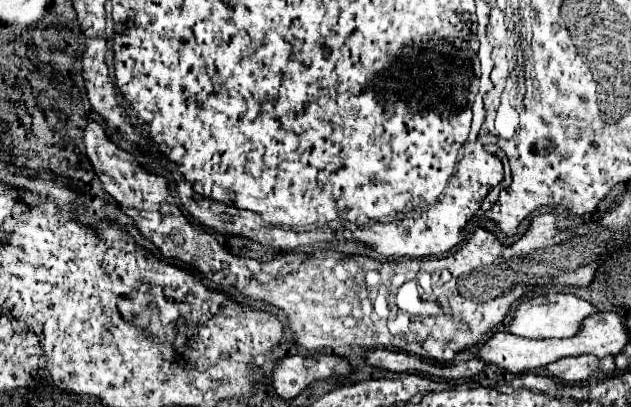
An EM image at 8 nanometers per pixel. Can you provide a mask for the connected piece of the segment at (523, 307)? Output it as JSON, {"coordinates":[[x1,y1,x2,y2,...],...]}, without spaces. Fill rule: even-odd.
{"coordinates":[[554,293,550,301,540,301,538,297,522,301,508,325,508,331,518,337,526,339,554,339,554,337,572,337,580,329,580,321,588,315,596,313,596,307,576,295,566,295,566,293]]}

